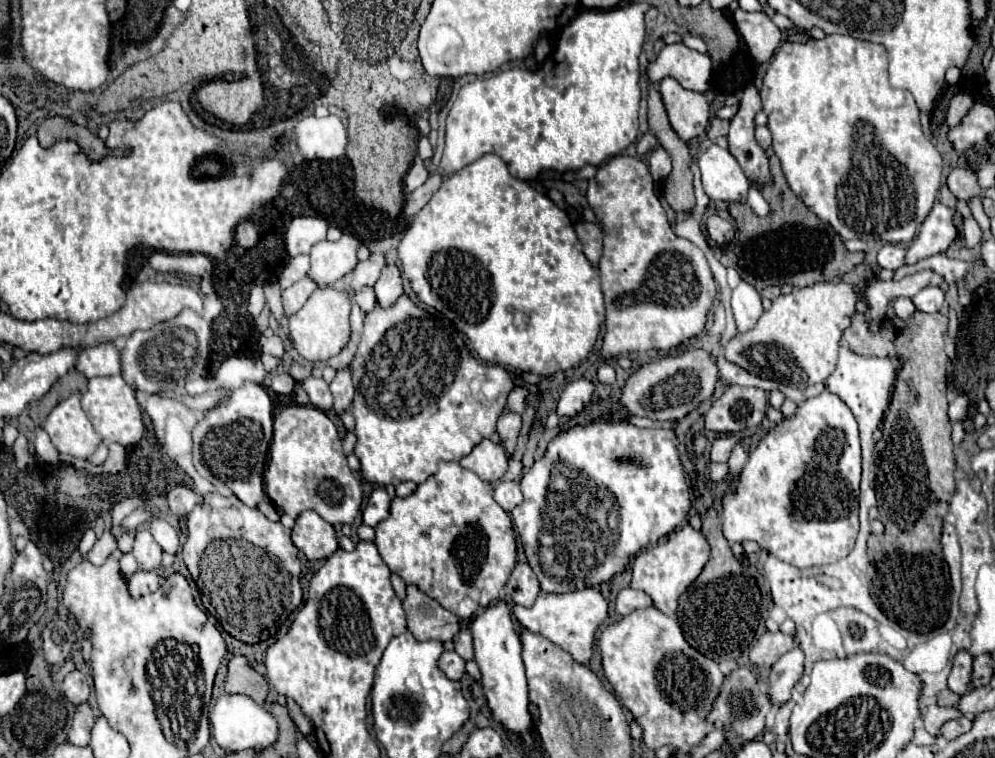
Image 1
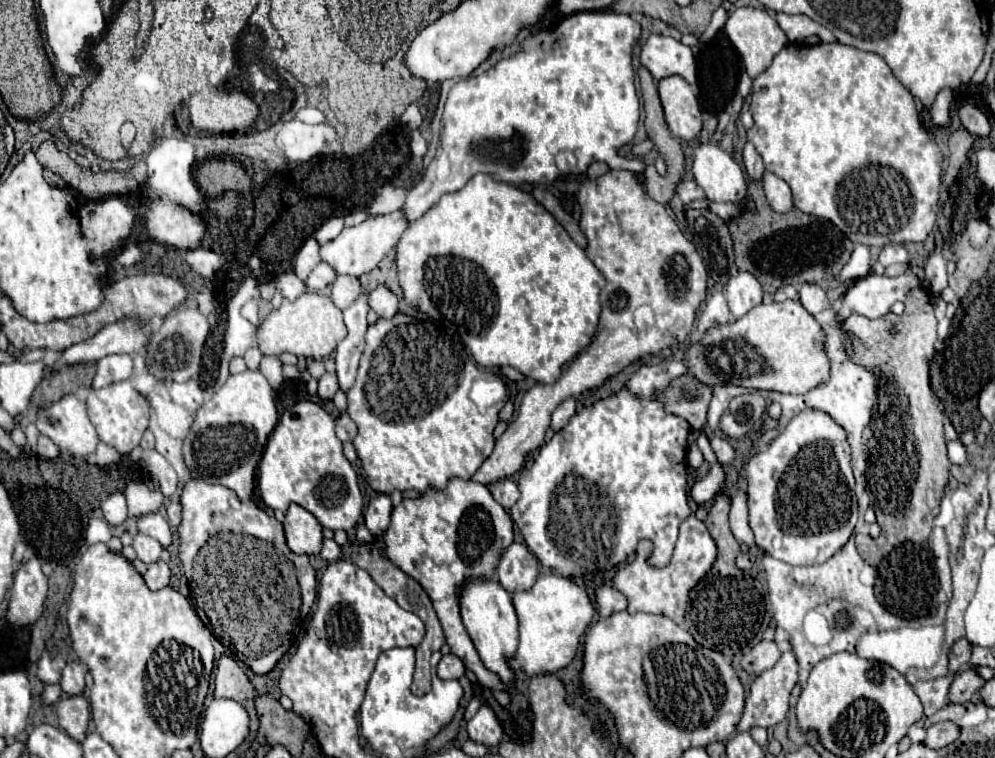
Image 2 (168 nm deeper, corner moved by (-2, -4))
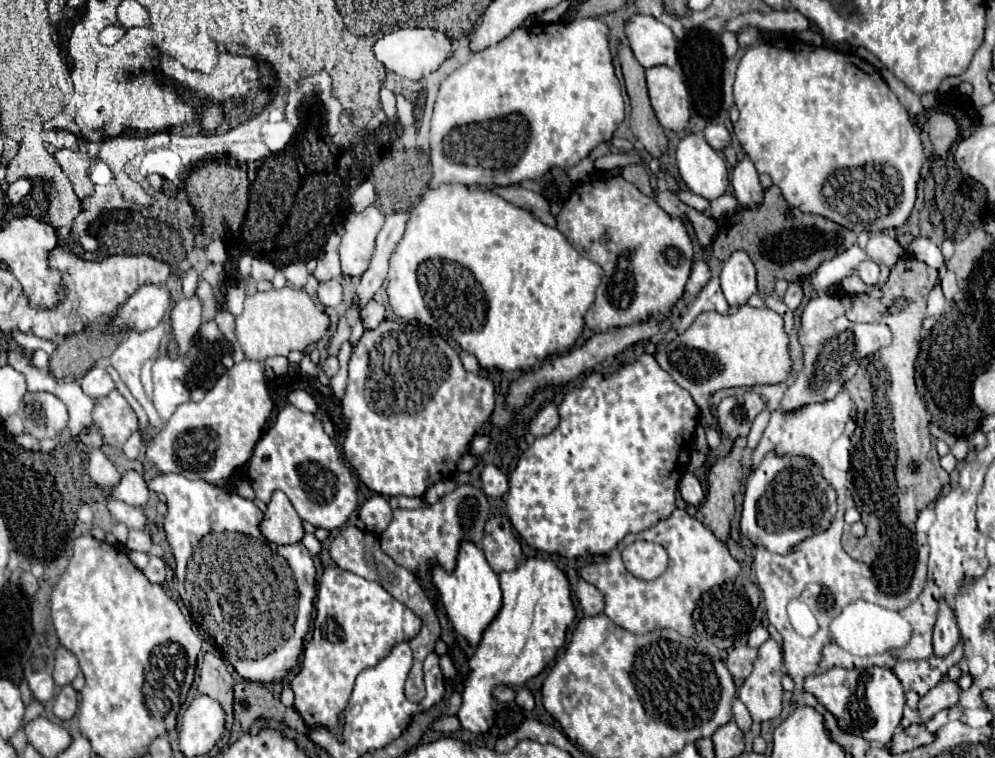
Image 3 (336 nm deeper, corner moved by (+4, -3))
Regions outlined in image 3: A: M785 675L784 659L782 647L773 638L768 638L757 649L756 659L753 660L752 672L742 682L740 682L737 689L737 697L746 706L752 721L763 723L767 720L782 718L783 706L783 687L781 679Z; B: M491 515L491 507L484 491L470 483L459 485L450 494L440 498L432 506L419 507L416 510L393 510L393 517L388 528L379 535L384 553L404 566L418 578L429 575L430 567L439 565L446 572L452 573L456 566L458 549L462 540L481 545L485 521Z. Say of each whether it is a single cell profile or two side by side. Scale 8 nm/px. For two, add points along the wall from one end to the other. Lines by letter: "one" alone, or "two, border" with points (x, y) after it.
A: one
B: one

